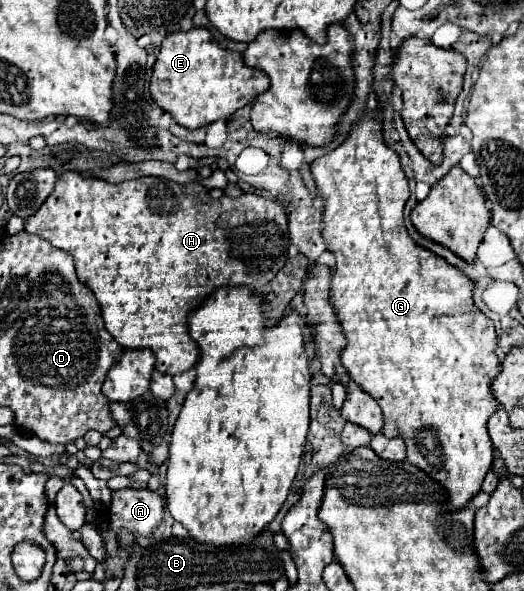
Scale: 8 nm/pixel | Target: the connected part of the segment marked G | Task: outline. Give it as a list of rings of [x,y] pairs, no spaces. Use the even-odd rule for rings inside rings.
[[[375,112],[375,118],[369,118],[369,114],[365,114],[353,128],[351,136],[333,152],[329,152],[327,156],[315,160],[311,164],[311,172],[313,178],[317,182],[317,190],[319,196],[325,198],[325,210],[323,210],[323,238],[327,242],[327,248],[335,254],[335,274],[333,274],[333,282],[331,282],[331,304],[339,310],[337,318],[339,324],[345,332],[347,338],[347,348],[343,350],[343,366],[347,368],[351,380],[363,388],[383,410],[385,416],[385,426],[383,426],[383,434],[387,438],[403,438],[405,446],[407,446],[407,460],[421,468],[425,474],[429,474],[429,478],[433,478],[435,482],[439,482],[445,492],[447,492],[447,510],[461,510],[465,508],[471,498],[475,494],[481,492],[481,484],[485,474],[489,472],[491,464],[493,464],[493,444],[491,438],[487,434],[487,420],[491,418],[491,414],[497,410],[497,400],[491,394],[491,382],[493,378],[499,374],[499,358],[495,356],[495,348],[497,348],[497,334],[493,328],[493,322],[473,304],[473,282],[461,274],[457,268],[453,268],[451,264],[447,264],[441,256],[435,256],[433,252],[415,246],[415,242],[409,238],[405,224],[403,224],[403,208],[405,202],[409,200],[409,186],[407,186],[407,178],[401,170],[401,162],[399,156],[383,142],[383,134],[381,134],[381,116],[379,112]]]

